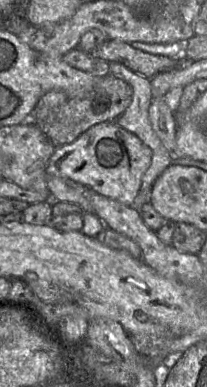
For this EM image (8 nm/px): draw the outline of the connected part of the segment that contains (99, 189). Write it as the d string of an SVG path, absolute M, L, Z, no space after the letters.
M106 121L90 127L72 143L56 146L45 171L47 175L69 178L105 197L133 205L151 159L151 149L137 136L115 121Z

